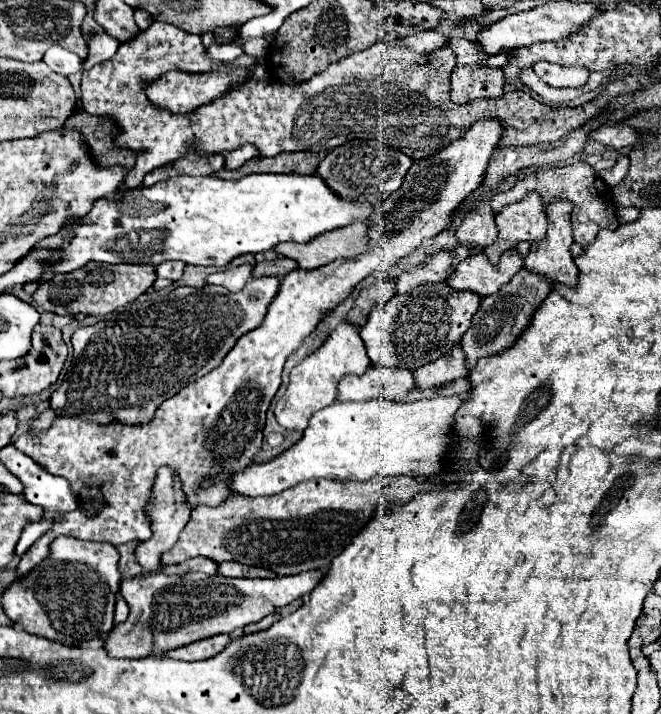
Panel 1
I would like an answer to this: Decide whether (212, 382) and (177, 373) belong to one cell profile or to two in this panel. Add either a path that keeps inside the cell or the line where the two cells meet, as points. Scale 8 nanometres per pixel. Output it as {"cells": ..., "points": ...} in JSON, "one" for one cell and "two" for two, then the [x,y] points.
{"cells":"two","points":[[150,421],[162,402],[181,392],[182,388],[191,384],[194,380],[202,378],[202,376],[217,368],[241,336]]}

